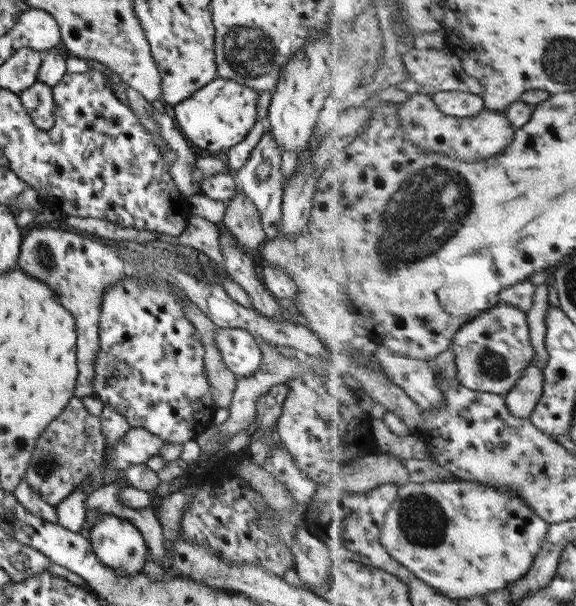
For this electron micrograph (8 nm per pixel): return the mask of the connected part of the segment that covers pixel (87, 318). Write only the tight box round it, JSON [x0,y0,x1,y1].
[17,229,125,398]

